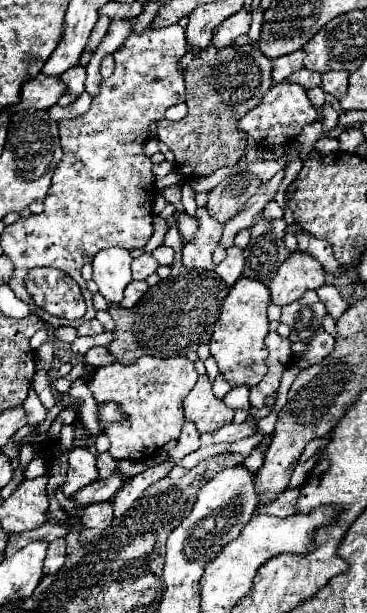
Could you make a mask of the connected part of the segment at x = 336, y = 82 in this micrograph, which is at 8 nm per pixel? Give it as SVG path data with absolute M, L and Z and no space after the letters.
M325 72L323 74L323 82L321 82L321 88L335 96L337 100L341 100L347 92L347 84L349 84L349 72Z

